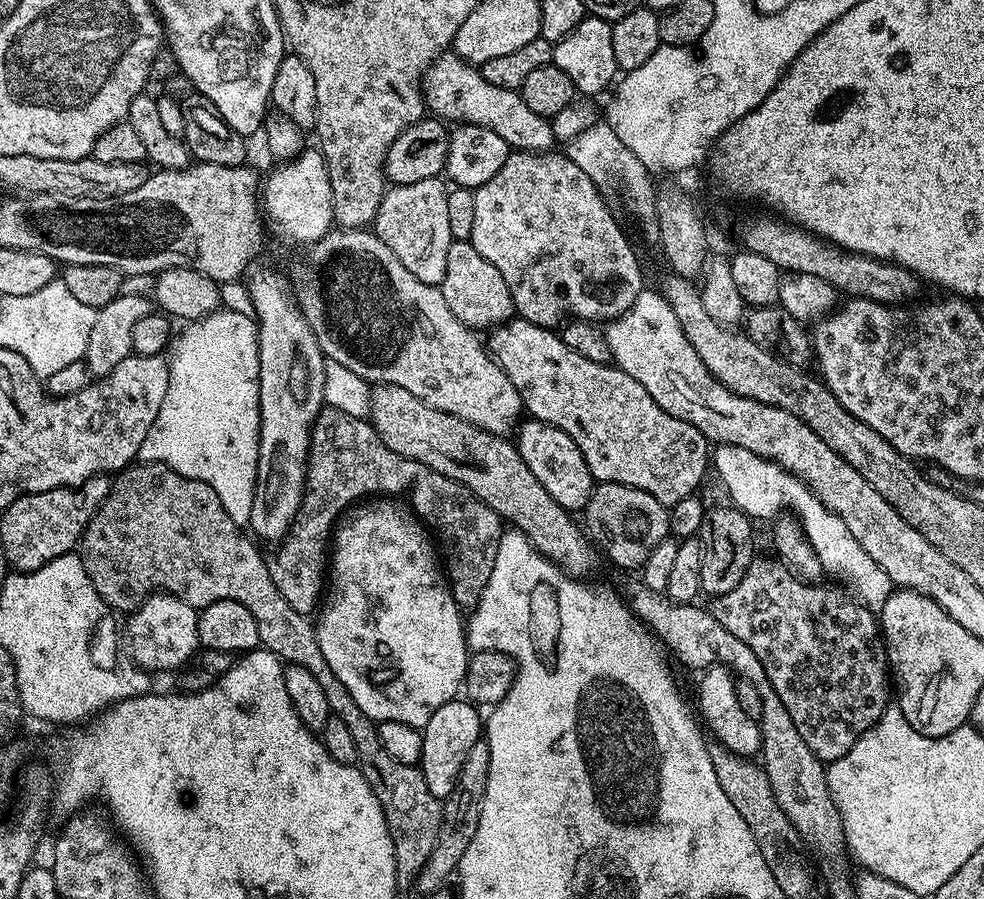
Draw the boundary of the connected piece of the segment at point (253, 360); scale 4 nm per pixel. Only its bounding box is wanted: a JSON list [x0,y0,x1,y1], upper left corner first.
[139,310,260,526]

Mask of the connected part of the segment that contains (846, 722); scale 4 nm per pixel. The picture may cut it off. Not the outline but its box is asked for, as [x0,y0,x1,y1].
[711,559,890,762]

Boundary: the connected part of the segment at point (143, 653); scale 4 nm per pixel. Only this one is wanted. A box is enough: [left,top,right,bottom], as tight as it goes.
[127,590,200,674]

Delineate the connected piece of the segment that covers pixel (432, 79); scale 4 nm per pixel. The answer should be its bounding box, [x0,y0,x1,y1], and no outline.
[422,54,557,152]

